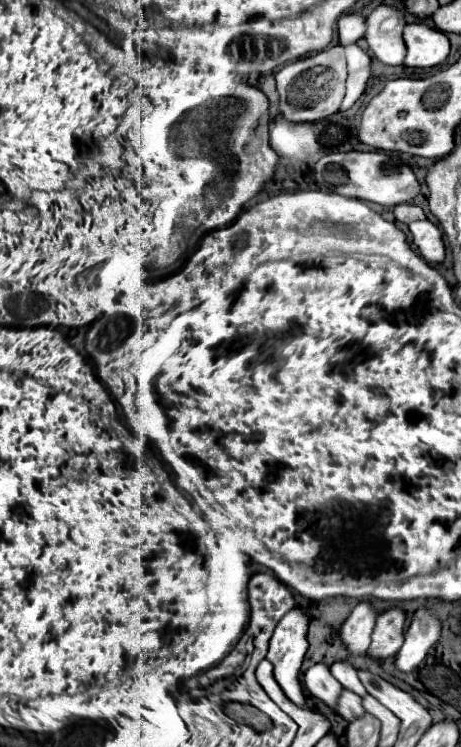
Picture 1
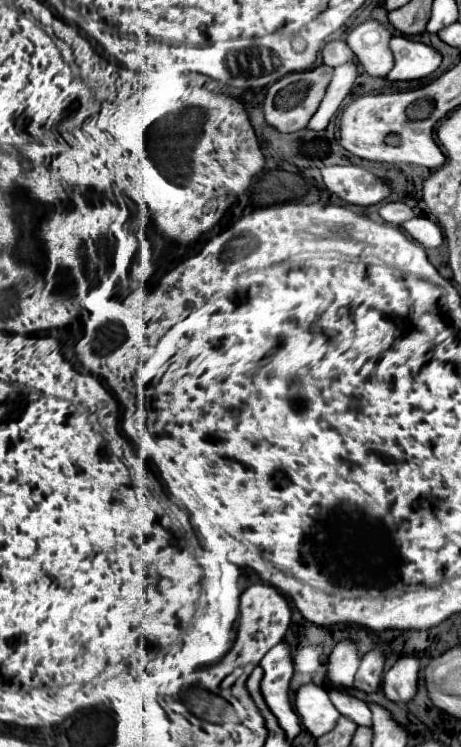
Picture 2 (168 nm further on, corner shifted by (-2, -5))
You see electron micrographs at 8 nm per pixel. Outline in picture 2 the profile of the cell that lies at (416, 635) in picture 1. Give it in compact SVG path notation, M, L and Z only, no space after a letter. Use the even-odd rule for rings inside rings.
M401 656L383 678L383 692L387 698L395 702L407 702L417 692L419 680L419 658L417 656Z

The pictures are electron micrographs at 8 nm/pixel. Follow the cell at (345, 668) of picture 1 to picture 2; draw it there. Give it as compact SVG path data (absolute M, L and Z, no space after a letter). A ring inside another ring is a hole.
M329 688L329 696L331 702L337 706L337 710L347 716L349 720L353 720L357 726L369 726L371 724L371 710L367 706L365 700L359 700L357 696L349 694L343 688Z

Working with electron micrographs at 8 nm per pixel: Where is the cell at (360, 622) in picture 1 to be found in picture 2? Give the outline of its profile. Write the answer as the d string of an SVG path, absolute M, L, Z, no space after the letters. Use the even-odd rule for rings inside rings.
M351 638L341 640L333 652L329 654L327 660L327 678L333 686L339 688L351 688L353 686L353 676L359 668L361 656L357 650L357 644Z

